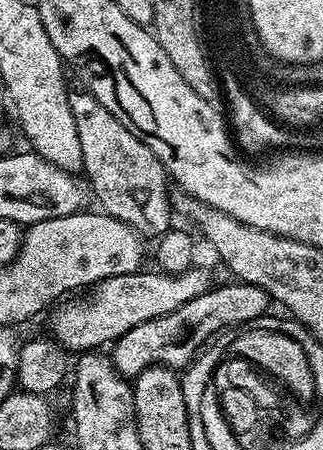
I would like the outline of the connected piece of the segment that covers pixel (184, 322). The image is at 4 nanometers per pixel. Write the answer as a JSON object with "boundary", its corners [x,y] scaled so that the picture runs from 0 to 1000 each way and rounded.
{"boundary":[[[706,622],[697,636],[659,633],[625,658],[601,658],[601,667],[563,676],[563,684],[514,702],[489,702],[477,711],[452,711],[452,720],[402,729],[402,738],[344,762],[341,793],[368,831],[399,844],[418,844],[443,822],[467,813],[570,818],[672,742],[805,713],[833,696],[830,680],[836,682],[836,664],[811,640],[740,622]]]}

